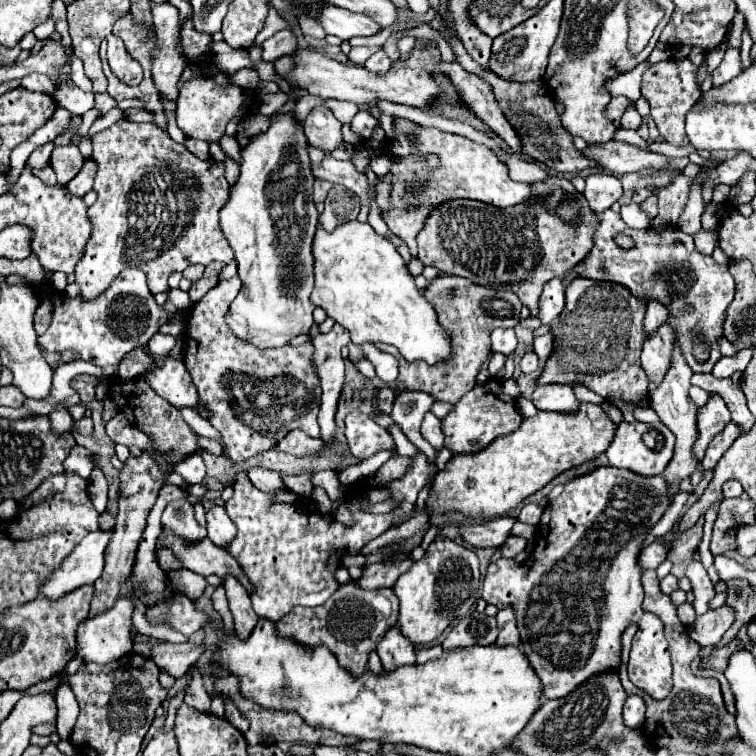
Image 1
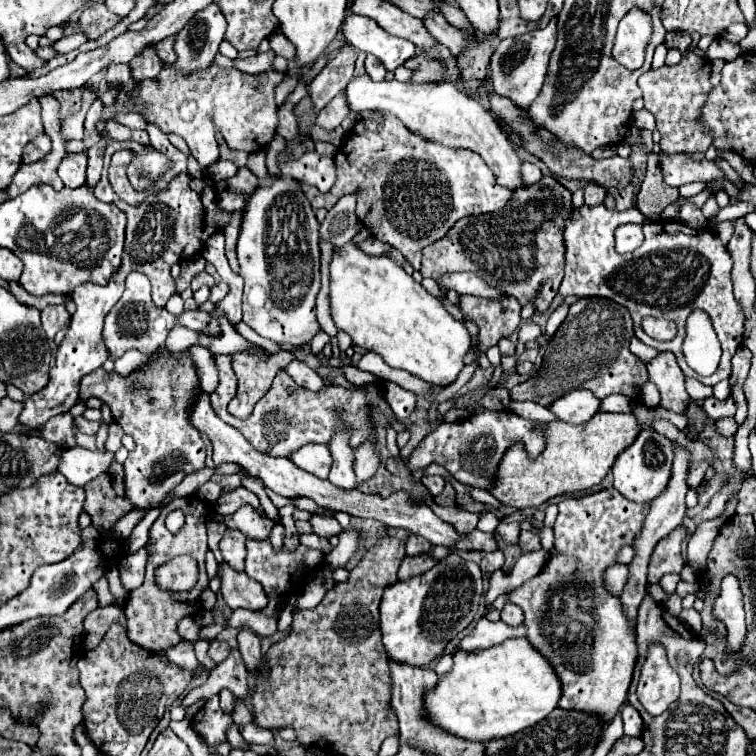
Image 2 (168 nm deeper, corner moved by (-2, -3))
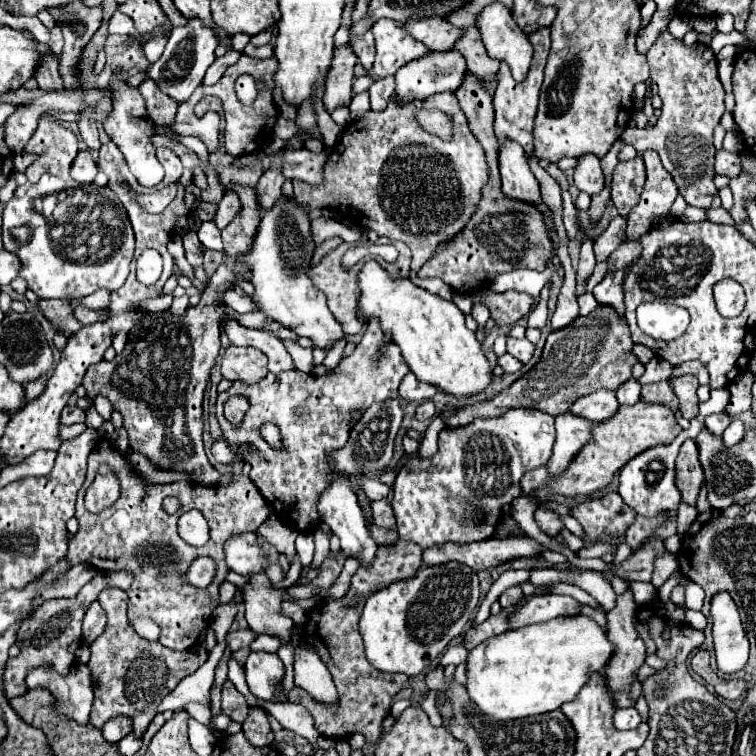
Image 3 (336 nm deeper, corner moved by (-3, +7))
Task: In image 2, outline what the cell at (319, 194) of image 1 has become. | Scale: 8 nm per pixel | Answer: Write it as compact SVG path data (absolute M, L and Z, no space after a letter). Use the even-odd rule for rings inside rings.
M380 114L382 122L372 118L358 120L346 134L342 148L334 156L336 184L330 192L320 194L312 186L302 186L302 192L314 210L330 210L344 194L356 194L358 220L370 228L374 238L400 250L412 268L420 270L424 246L444 238L460 218L504 208L512 192L494 180L492 170L476 152L424 142L402 126L394 114Z

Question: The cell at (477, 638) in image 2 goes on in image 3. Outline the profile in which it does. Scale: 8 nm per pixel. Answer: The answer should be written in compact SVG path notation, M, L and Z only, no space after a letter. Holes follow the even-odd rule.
M543 594L543 596L529 596L511 616L509 628L521 628L535 622L547 622L557 616L569 616L577 612L577 600L571 596L557 596L557 594Z

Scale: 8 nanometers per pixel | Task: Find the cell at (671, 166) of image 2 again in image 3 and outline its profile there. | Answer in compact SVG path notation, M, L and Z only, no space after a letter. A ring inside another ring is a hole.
M717 150L717 154L715 154L715 166L713 166L717 174L725 174L725 176L733 178L733 176L739 174L739 166L741 166L739 154Z

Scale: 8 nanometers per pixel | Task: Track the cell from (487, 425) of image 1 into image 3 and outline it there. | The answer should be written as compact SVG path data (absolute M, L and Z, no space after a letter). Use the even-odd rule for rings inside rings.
M531 408L505 412L505 416L489 420L473 420L461 428L443 428L439 432L439 452L433 458L409 458L395 478L393 510L397 518L397 532L403 540L415 542L421 548L431 548L445 542L473 542L487 540L495 534L495 526L501 518L501 506L509 504L521 494L519 480L525 470L543 466L551 458L555 444L555 420Z

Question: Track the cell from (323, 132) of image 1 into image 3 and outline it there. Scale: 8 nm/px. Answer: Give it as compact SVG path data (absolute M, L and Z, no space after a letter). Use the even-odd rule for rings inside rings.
M349 46L335 48L333 64L329 70L329 80L325 84L325 94L323 94L323 104L325 104L325 110L329 114L339 106L351 104L355 62L357 62L357 56L353 54L353 50Z

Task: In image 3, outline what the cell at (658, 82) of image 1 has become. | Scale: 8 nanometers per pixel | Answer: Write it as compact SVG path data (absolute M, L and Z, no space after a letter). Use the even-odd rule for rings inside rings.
M663 32L655 44L647 52L649 68L651 68L651 82L657 84L659 96L661 96L661 116L657 124L649 130L629 128L623 132L623 140L637 148L637 152L655 150L661 156L661 162L671 172L671 176L677 182L679 192L687 200L689 206L697 208L709 208L713 194L717 194L717 188L713 184L713 130L721 120L721 114L725 112L723 106L723 86L717 78L717 62L715 54L707 44L693 44L683 46L681 40L673 38L669 32ZM683 162L703 162L703 174L691 172L689 176L683 174Z

